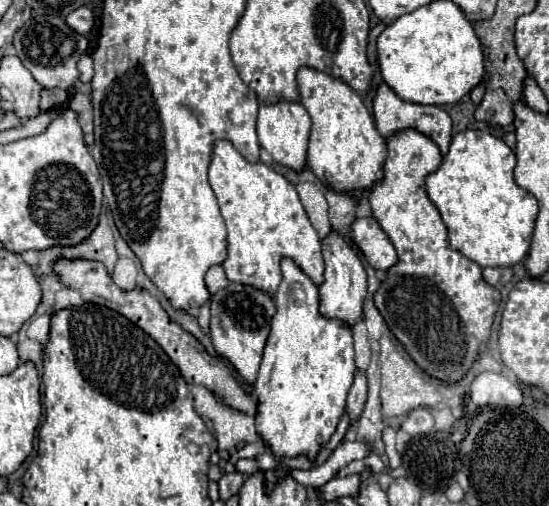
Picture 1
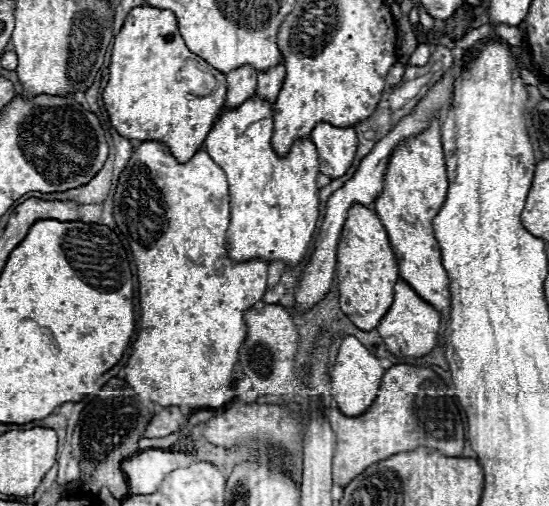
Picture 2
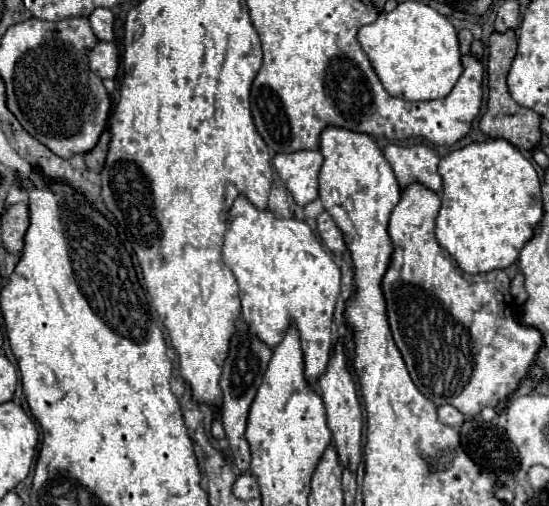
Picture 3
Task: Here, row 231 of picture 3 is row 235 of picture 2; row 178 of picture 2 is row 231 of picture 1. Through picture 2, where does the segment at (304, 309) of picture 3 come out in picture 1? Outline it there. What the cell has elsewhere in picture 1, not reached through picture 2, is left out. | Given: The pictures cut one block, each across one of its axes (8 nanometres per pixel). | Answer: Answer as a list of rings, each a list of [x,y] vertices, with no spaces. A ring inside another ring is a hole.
[[[216,140],[208,176],[210,176],[210,186],[218,198],[224,222],[226,222],[227,257],[222,266],[224,266],[230,282],[254,286],[266,294],[274,294],[282,280],[282,272],[280,272],[282,258],[292,258],[296,262],[296,266],[306,276],[310,276],[310,280],[316,286],[320,286],[324,282],[324,260],[322,260],[322,252],[320,252],[318,232],[310,224],[310,220],[300,204],[296,188],[282,174],[276,174],[272,168],[268,168],[262,162],[250,164],[228,140]]]

